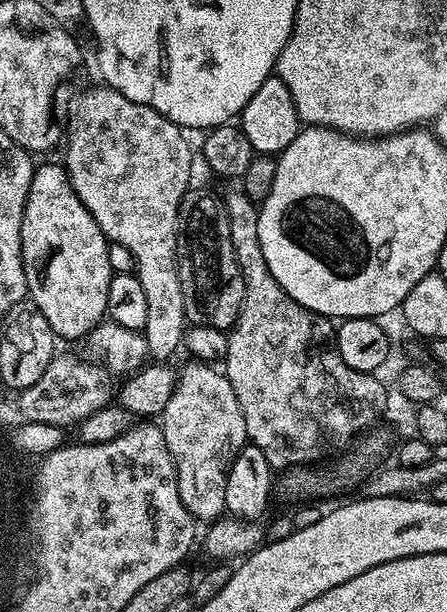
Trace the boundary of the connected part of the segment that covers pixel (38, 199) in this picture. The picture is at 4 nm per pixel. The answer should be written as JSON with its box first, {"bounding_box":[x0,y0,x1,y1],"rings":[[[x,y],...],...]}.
{"bounding_box":[20,163,114,341],"rings":[[[63,163],[44,164],[32,173],[30,190],[26,194],[26,206],[22,214],[20,231],[20,249],[24,273],[28,283],[28,296],[46,314],[53,332],[61,341],[80,340],[96,331],[96,327],[105,319],[108,307],[106,294],[114,275],[108,257],[109,239],[94,222],[90,210],[82,206],[78,194],[68,177],[68,169]]]}

